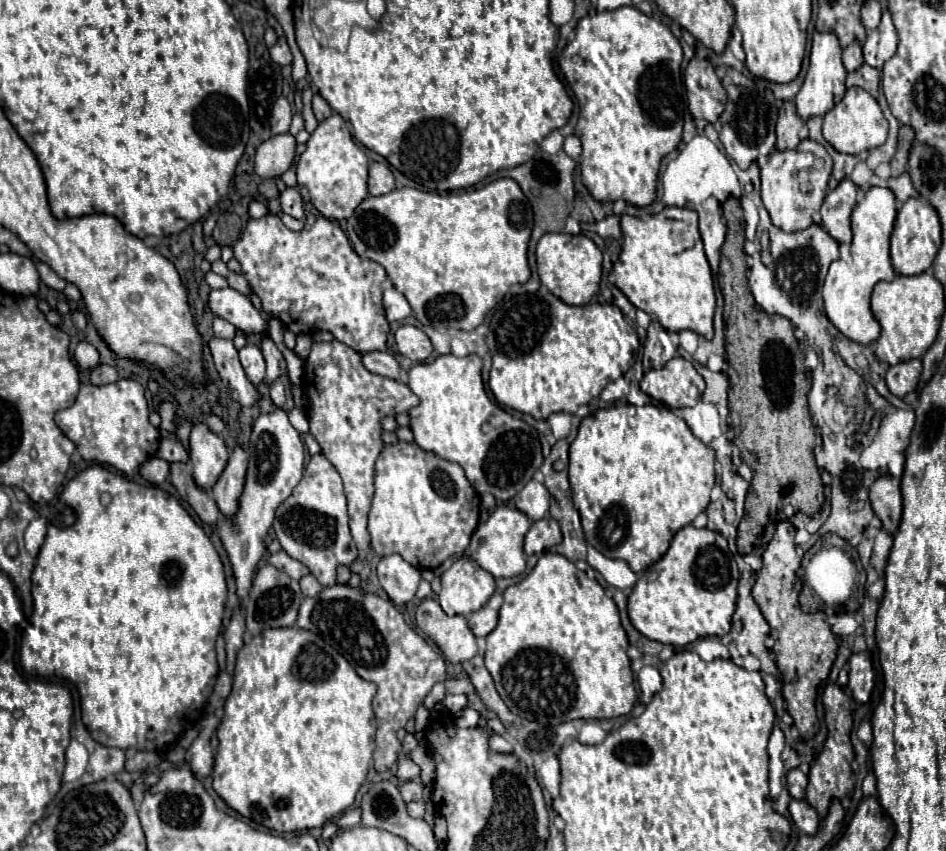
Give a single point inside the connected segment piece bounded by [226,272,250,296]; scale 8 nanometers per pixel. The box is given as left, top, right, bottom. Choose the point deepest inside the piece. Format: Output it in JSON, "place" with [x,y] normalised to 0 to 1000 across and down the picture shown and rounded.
{"place":[249,330]}

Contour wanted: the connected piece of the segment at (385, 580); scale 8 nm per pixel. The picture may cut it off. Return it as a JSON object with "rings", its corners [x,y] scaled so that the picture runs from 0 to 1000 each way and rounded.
{"rings":[[[406,653],[400,660],[400,682],[419,712],[433,707],[444,686],[444,670],[436,667],[425,653]]]}

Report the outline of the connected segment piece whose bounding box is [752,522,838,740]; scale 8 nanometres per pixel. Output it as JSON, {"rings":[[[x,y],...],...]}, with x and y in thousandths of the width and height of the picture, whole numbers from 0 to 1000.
{"rings":[[[825,613],[820,618],[820,627],[805,651],[805,670],[795,691],[795,703],[799,705],[805,724],[814,733],[814,743],[820,752],[816,766],[820,771],[820,783],[827,790],[827,816],[833,830],[833,839],[839,844],[839,853],[844,855],[848,870],[856,870],[860,865],[863,853],[863,813],[867,801],[871,801],[877,792],[877,785],[884,776],[886,752],[873,731],[871,719],[850,722],[844,710],[846,682],[841,670],[846,667],[846,656],[841,651],[839,639],[839,618],[835,613]]]}

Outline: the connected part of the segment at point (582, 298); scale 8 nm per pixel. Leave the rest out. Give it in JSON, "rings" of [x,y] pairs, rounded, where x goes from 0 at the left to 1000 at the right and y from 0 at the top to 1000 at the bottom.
{"rings":[[[595,274],[575,275],[567,289],[567,308],[571,331],[588,350],[603,360],[623,357],[632,343],[632,331],[636,324],[636,296],[616,274],[607,277]]]}

